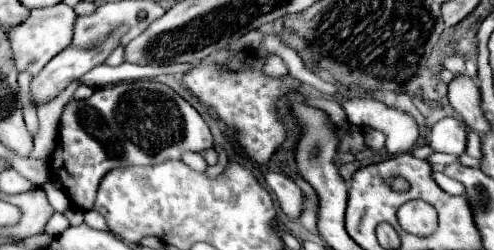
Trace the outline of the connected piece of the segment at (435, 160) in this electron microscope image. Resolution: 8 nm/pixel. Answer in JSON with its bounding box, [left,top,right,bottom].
[427,152,459,166]

